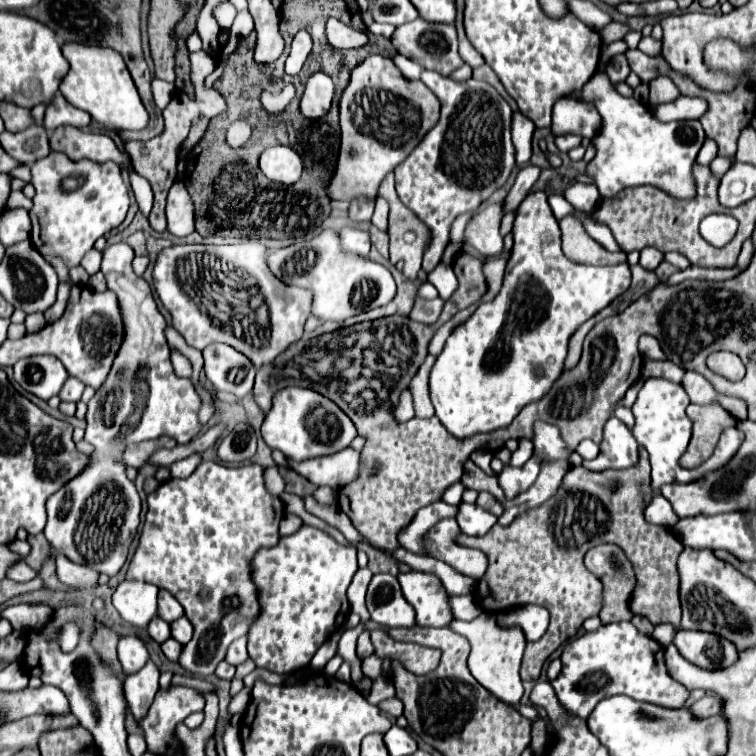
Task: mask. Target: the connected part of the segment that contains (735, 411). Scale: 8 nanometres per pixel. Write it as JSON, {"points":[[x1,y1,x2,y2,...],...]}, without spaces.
{"points":[[726,396,726,400,720,402,722,408,726,408,736,420,746,420,746,402,740,400,740,398,732,398,732,396]]}

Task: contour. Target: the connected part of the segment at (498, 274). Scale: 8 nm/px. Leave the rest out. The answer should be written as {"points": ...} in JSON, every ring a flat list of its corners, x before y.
{"points":[[498,256,498,258,490,258,484,262,482,266,482,272,484,272,484,278,486,278,486,294,482,296,482,302,490,302,496,292,500,290,500,284,502,284,502,278,504,278,504,268,506,268,506,258,504,256]]}

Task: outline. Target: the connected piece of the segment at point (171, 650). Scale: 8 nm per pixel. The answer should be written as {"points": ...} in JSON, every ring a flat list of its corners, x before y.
{"points":[[170,638,170,640,162,642,162,644,160,644,160,648,162,648,162,652,166,654,166,658,168,658,168,660,176,662,176,660,178,660,178,656,180,656,180,648,182,648,182,644,178,644,174,638]]}

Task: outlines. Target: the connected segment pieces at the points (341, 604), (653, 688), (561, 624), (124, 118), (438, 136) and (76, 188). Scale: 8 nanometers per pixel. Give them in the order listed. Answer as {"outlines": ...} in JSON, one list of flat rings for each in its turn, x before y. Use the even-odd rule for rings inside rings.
{"outlines":[[[302,524,298,532,282,536,276,546,260,548,250,560,250,576,260,600,260,614,248,630,248,654,254,664,276,674,290,674,308,666,324,640,344,626,350,612,346,590,356,570,356,548,346,548,324,530,306,524]],[[616,622,600,626,596,632,584,632,564,646,560,658,562,670,552,682,552,688,568,712,580,718,588,718,602,698,614,694,624,694,638,702,650,702,664,708,682,708,690,696,682,684,676,684,676,680,668,676,662,646,636,632,630,622]],[[642,452,642,464,630,466,626,470,604,470,604,472,590,472,582,466,572,466,568,474,564,476,558,492,548,498,544,504,538,508,530,508,522,512,520,516,514,518,510,526,500,526,494,524,494,528,480,536,480,538,458,538,456,542,460,546,476,548,486,554,488,558,488,570,482,576,478,584,478,606,482,606,488,612,498,612,498,610,508,610,512,606,522,606,522,604,536,604,544,606,550,612,550,626,548,632,544,634,542,640,532,642,526,646,524,660,520,674,524,680,536,680,542,672,544,662,548,656,564,644,568,638,572,638,582,622,590,616,598,616,600,610,600,580,592,576,584,568,584,554,598,544,616,544,620,546,628,560,632,560,632,568,636,574,636,586,632,590,630,598,630,610,638,616,648,618,654,626,658,624,670,624,674,630,680,628,680,598,678,598,678,570,676,570,676,560,678,554,682,552,680,540,672,534,670,528,666,526,652,526,650,522,644,520,644,508,652,500,654,492,650,486,650,464,648,464,648,452]],[[68,42,62,46,64,58,70,62,70,72,60,84,64,98,80,110,86,110,96,122,116,130,142,130,148,124,148,114,132,82,132,76,118,52,92,44]],[[424,70,422,82,442,104,438,124,422,138,414,152,394,168,396,192,430,230,430,242,422,268,432,272,448,244,448,232,456,216,472,214,494,190,502,187,516,165,516,150,510,140,510,110,506,100,486,82,456,82],[486,178,496,178,486,186]],[[50,152,46,158,40,158,32,166,32,186,36,188,36,196,34,196,34,208,30,210,30,218,32,218,30,240,40,254,58,254,68,260,68,266,78,266,82,256,88,250,92,250,94,242,100,236,118,228,124,222,130,206,130,190,122,182,120,166,114,162,98,164,86,158,74,162,62,152]]]}

